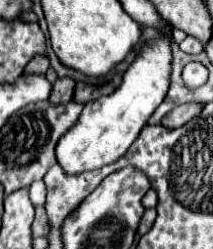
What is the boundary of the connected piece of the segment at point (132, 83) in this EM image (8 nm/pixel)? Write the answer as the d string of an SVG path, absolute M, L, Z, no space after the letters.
M171 26L163 30L165 38L147 44L141 56L127 68L123 74L121 86L103 98L103 108L95 104L87 104L79 116L79 120L61 136L55 146L57 164L63 168L65 174L75 176L89 170L103 168L117 158L121 158L133 140L139 136L141 128L147 124L147 118L153 110L163 102L167 88L169 88L169 70L171 70L171 50L169 50L169 36Z

